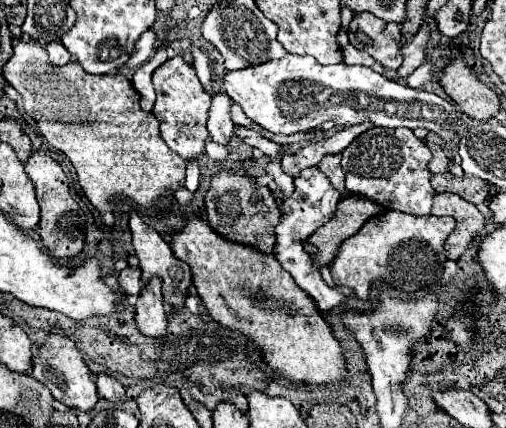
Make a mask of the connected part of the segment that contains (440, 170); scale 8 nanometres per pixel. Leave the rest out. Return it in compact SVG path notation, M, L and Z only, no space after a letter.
M427 143L427 145L431 145L431 153L433 153L433 159L431 159L431 163L429 163L429 169L431 169L435 175L445 175L445 173L449 173L449 163L451 163L451 159L445 155L445 151L443 151L439 145L435 145L435 143Z

